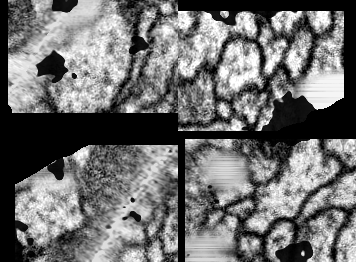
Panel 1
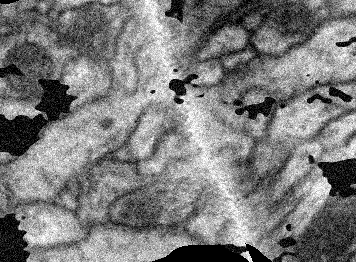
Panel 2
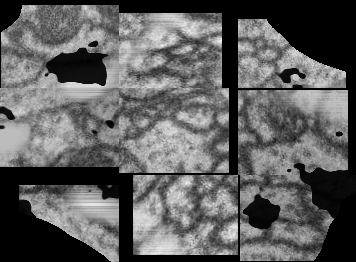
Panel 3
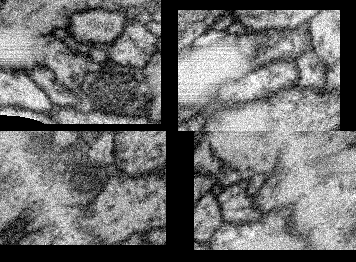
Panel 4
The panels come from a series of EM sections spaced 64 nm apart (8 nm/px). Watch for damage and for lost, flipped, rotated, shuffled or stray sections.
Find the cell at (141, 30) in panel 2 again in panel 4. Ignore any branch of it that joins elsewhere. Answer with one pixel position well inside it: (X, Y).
(327, 41)

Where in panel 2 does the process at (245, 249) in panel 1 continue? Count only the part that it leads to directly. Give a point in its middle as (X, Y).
(235, 84)

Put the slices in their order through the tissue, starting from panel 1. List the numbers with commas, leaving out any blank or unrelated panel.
1, 2, 3, 4

